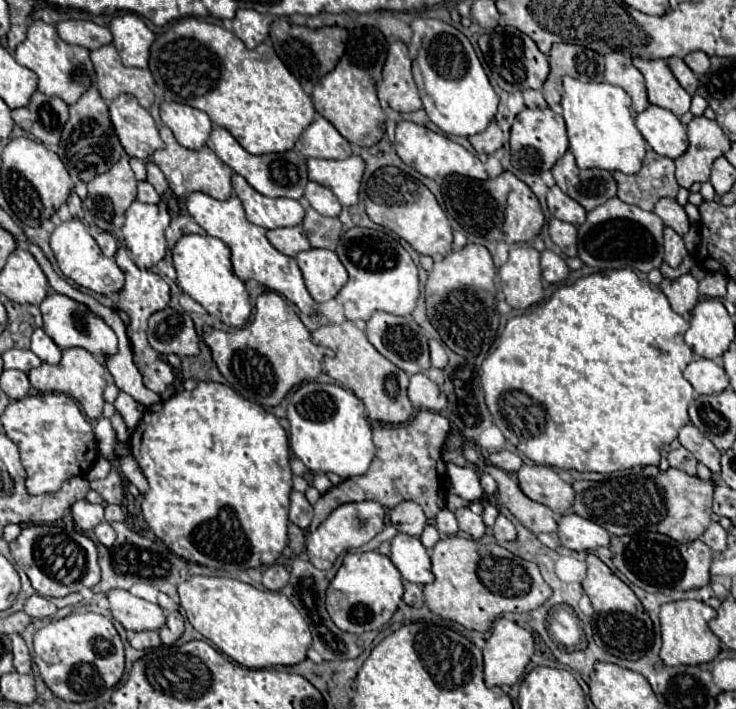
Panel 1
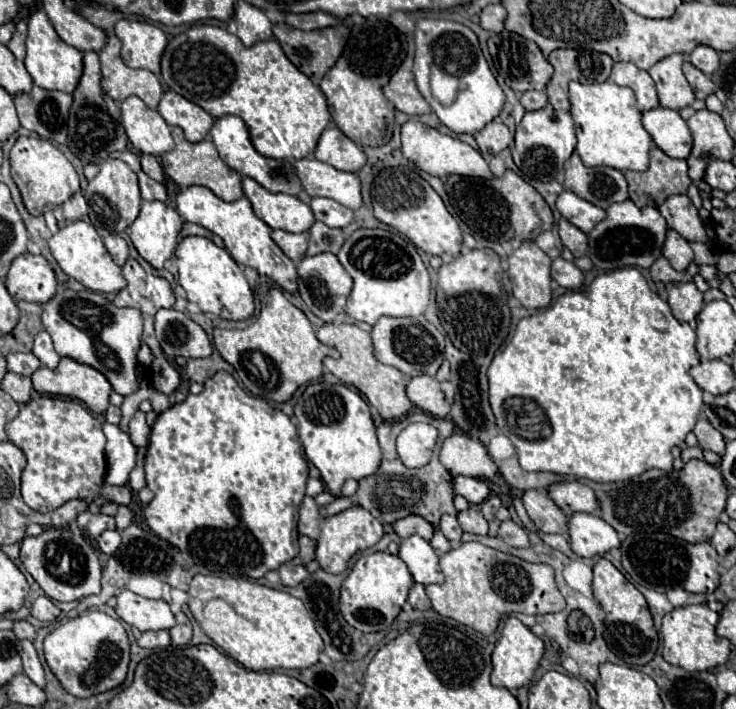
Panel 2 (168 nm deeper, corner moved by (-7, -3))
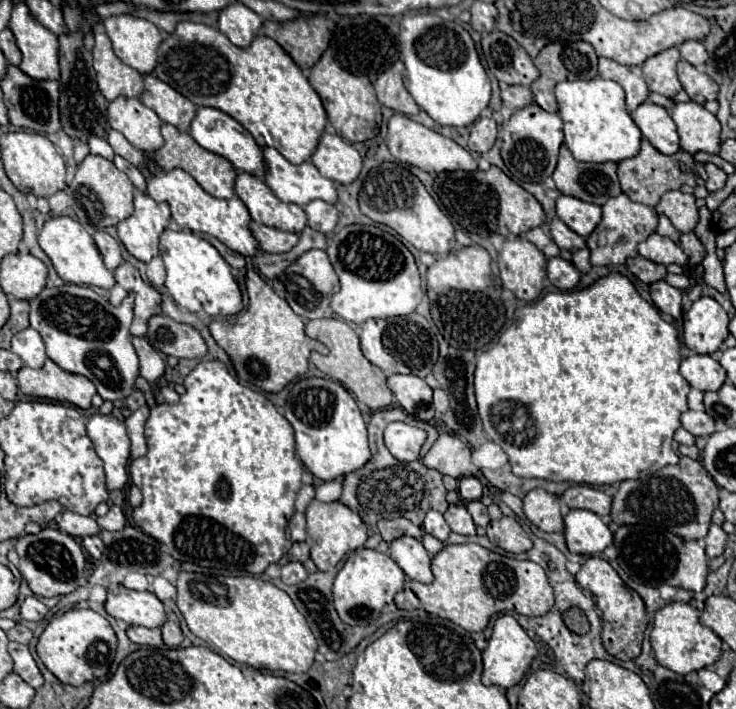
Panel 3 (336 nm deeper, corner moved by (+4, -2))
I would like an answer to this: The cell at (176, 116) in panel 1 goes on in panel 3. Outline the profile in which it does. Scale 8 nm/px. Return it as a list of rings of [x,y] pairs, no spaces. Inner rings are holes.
[[[145,74],[145,92],[139,96],[139,100],[155,110],[163,122],[173,124],[179,132],[189,130],[189,124],[197,110],[189,98],[181,96],[163,80],[157,80],[155,74]]]

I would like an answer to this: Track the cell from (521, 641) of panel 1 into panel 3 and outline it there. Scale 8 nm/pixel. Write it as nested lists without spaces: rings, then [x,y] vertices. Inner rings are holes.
[[[501,614],[495,620],[489,646],[483,650],[483,684],[495,684],[501,688],[511,688],[519,684],[535,656],[537,656],[535,642],[527,636],[527,632],[519,626],[519,622],[511,614]]]

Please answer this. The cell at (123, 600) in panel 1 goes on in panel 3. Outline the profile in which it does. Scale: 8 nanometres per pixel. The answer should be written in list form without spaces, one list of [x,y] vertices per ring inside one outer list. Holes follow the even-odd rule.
[[[121,584],[107,588],[107,614],[117,620],[123,620],[131,626],[161,628],[165,624],[165,610],[161,600],[153,592],[129,590]]]

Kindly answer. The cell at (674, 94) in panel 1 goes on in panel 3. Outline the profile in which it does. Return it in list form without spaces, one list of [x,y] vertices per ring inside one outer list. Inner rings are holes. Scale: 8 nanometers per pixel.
[[[667,48],[643,64],[643,74],[651,92],[669,98],[681,90],[681,82],[677,80],[675,72],[675,64],[679,62],[679,58],[681,54],[677,48]]]

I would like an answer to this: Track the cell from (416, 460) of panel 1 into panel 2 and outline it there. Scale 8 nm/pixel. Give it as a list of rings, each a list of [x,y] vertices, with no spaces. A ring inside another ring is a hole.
[[[420,411],[418,413],[410,413],[410,415],[406,415],[406,417],[402,417],[400,421],[394,421],[394,423],[386,423],[386,421],[380,423],[378,429],[376,429],[376,433],[378,433],[380,447],[384,449],[384,457],[382,457],[382,465],[378,469],[378,473],[372,475],[372,477],[360,479],[358,491],[352,497],[338,497],[334,503],[320,507],[320,513],[326,517],[326,515],[336,515],[338,511],[344,511],[346,507],[360,505],[360,507],[368,509],[382,523],[394,523],[394,521],[398,521],[398,519],[414,513],[414,515],[420,515],[426,521],[430,521],[434,527],[438,525],[438,521],[440,521],[440,517],[444,513],[456,515],[456,509],[452,505],[454,483],[452,483],[450,473],[440,463],[438,455],[432,455],[430,463],[424,465],[424,467],[420,467],[420,469],[406,469],[404,463],[400,463],[400,457],[398,457],[398,451],[396,451],[396,437],[408,425],[412,425],[416,421],[426,421],[430,425],[434,425],[438,429],[438,443],[442,443],[454,431],[452,421],[448,421],[448,419],[436,419],[436,417],[432,417],[428,413],[420,413]]]

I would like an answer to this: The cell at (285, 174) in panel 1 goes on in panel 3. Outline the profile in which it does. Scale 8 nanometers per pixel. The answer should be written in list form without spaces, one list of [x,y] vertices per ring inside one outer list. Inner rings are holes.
[[[197,108],[197,114],[195,114],[195,118],[193,118],[191,126],[189,126],[189,136],[199,146],[203,146],[205,150],[227,158],[237,170],[245,170],[245,172],[255,174],[255,176],[265,174],[261,148],[257,146],[253,136],[237,120],[233,120],[229,114],[225,114],[225,112],[217,110],[217,108]]]

